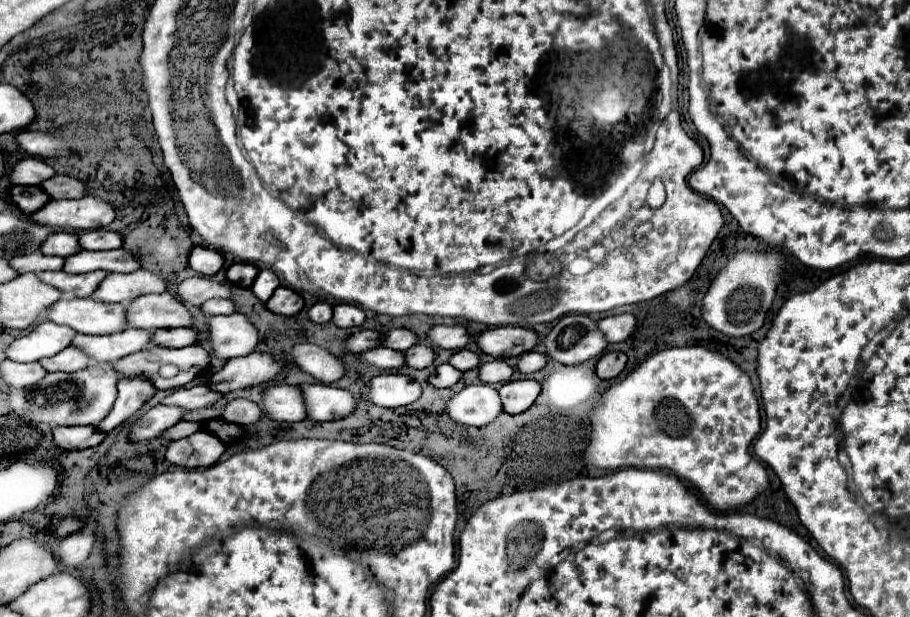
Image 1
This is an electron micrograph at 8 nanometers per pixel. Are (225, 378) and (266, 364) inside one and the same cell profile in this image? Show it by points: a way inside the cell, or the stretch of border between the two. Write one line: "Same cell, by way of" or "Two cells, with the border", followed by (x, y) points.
Same cell, by way of (245, 371)

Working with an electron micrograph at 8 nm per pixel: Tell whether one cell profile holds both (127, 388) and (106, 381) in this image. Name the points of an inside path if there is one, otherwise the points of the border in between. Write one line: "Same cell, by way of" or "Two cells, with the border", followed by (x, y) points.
Two cells, with the border (98, 425), (100, 421), (104, 420), (104, 417), (108, 416), (108, 413), (110, 413), (112, 407), (114, 406), (114, 403), (116, 402), (119, 376)

